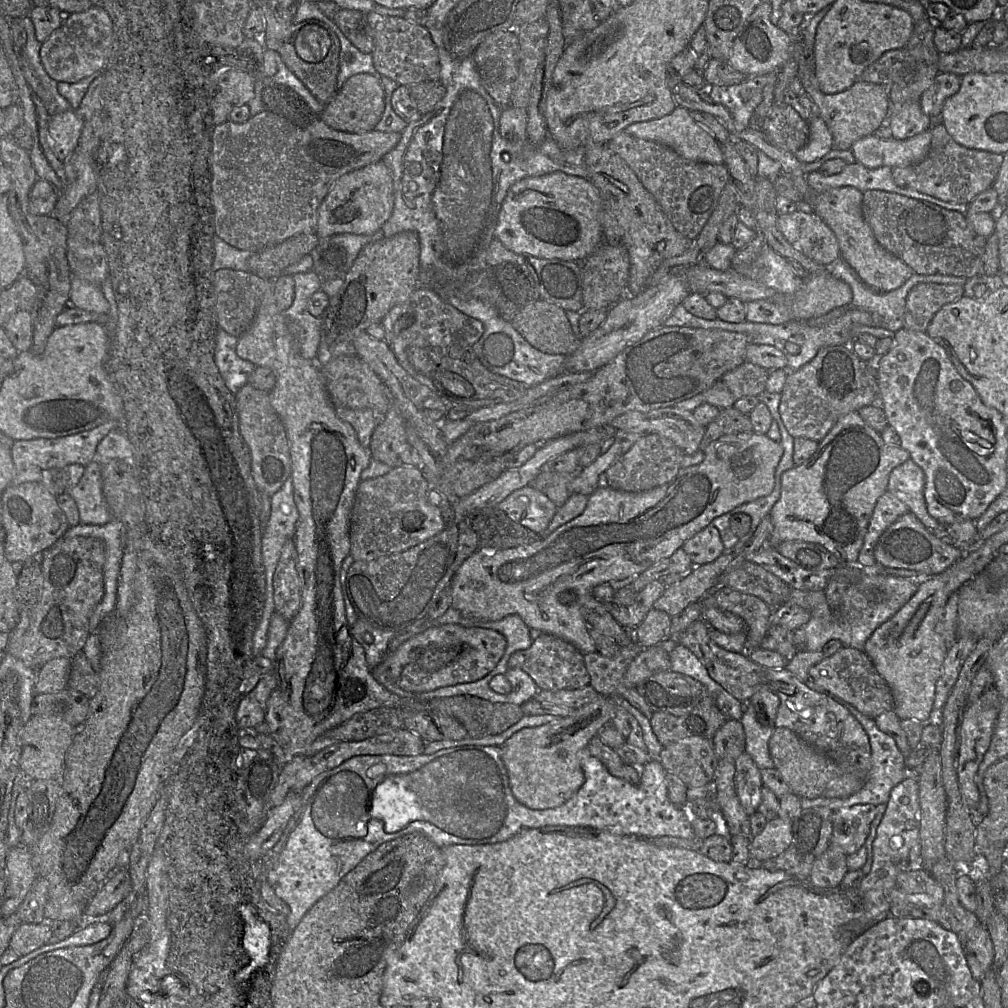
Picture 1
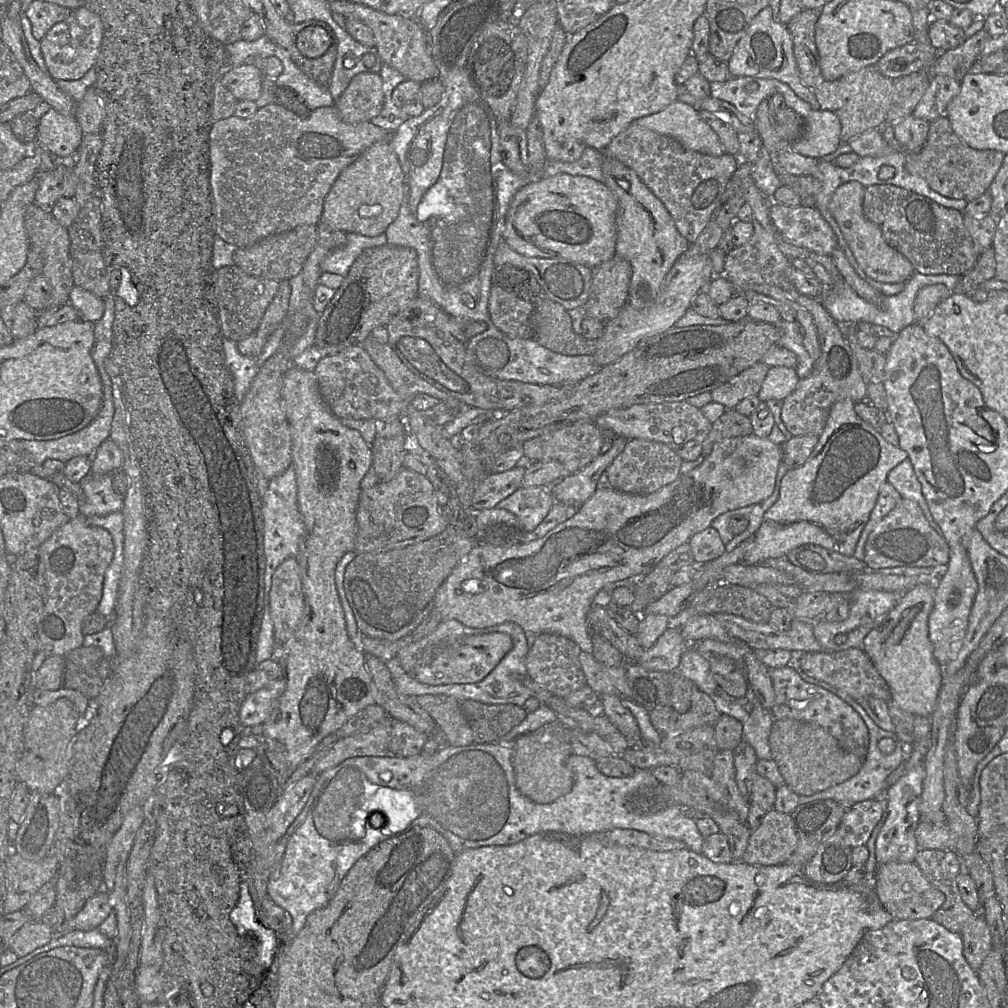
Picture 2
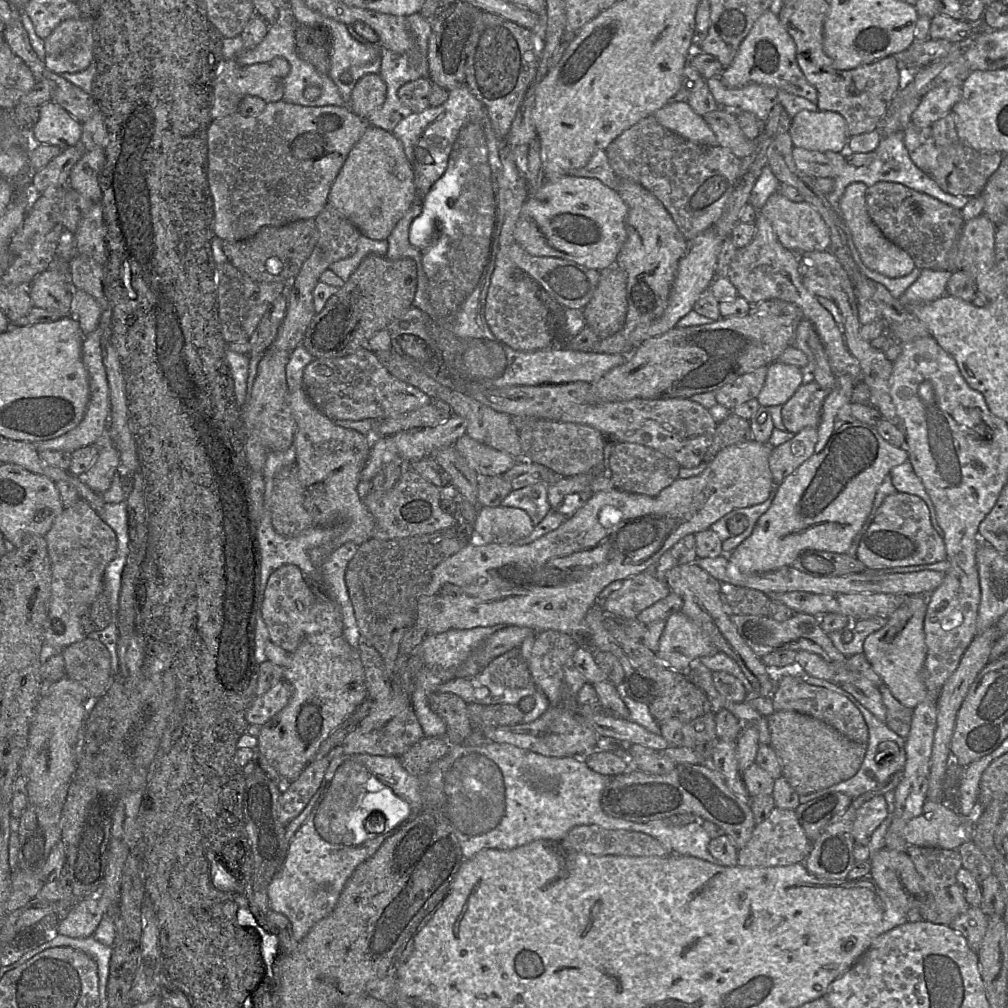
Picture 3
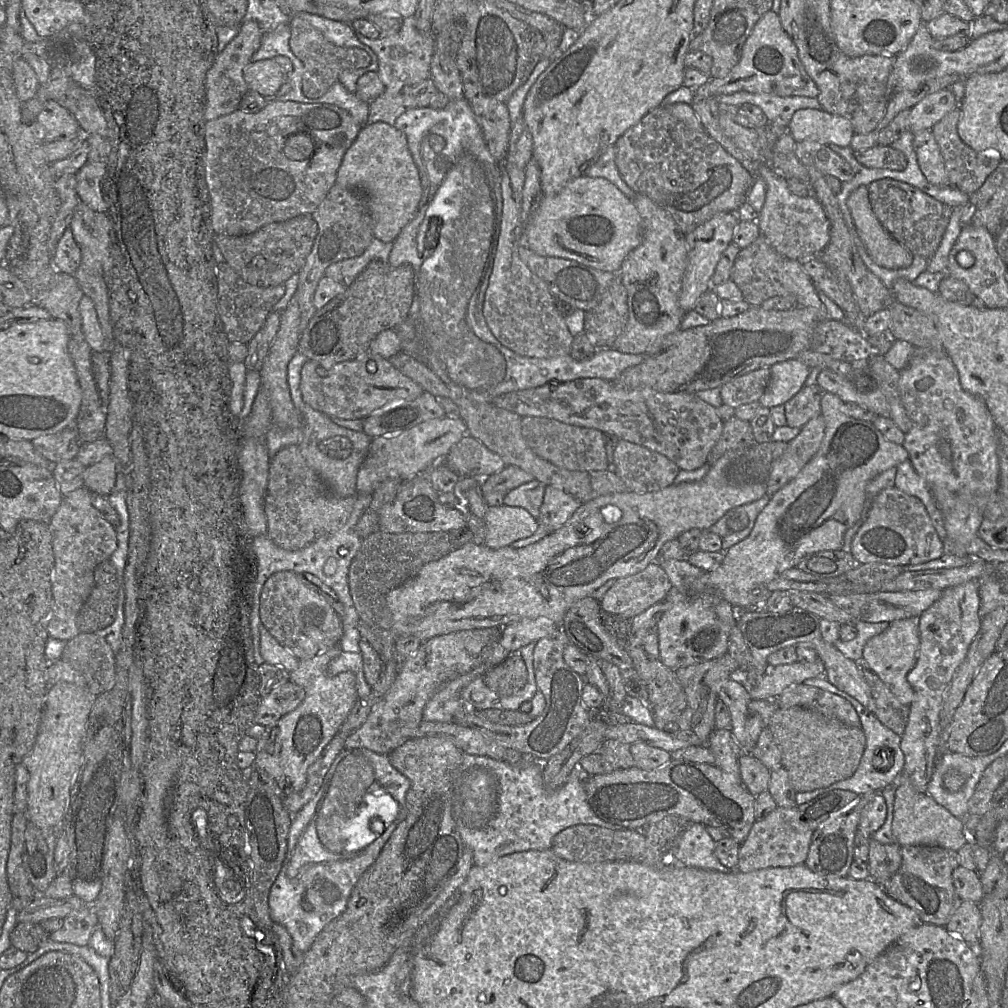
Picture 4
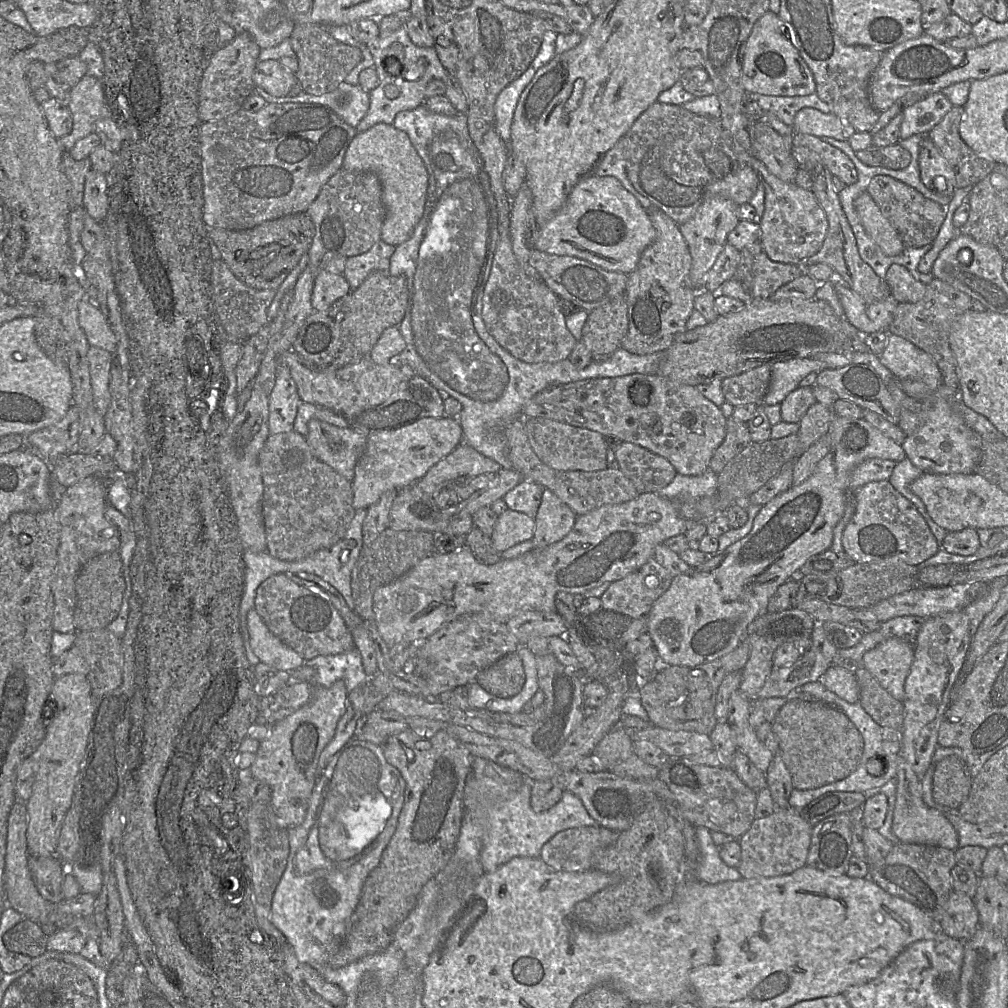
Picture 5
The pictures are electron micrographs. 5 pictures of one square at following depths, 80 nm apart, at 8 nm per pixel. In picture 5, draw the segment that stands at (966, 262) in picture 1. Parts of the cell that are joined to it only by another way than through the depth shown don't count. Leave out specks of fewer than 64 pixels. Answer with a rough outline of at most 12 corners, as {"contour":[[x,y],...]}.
{"contour":[[887,175],[867,191],[906,247],[934,242],[947,206]]}

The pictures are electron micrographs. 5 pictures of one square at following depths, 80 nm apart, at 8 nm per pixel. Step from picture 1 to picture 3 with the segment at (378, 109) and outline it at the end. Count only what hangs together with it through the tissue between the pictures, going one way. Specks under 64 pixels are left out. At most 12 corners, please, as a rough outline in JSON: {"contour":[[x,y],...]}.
{"contour":[[380,73],[356,83],[347,106],[367,118],[383,105],[387,86]]}

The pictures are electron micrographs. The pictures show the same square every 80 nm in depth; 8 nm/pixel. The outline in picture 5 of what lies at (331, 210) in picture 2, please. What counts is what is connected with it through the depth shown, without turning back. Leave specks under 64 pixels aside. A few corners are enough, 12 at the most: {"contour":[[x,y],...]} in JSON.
{"contour":[[385,123],[358,132],[342,168],[377,175],[381,240],[407,241],[423,217],[426,167]]}

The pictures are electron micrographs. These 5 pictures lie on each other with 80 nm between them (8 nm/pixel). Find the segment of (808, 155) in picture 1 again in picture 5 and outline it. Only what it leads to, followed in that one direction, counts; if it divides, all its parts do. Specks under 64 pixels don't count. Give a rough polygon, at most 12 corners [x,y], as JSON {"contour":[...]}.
{"contour":[[803,108],[794,133],[847,140],[856,130],[833,113]]}

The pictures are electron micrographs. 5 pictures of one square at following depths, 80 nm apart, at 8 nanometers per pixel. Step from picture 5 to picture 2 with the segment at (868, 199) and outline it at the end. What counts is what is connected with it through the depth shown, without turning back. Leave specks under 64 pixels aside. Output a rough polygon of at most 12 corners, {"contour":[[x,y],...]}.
{"contour":[[866,187],[832,195],[829,211],[869,278],[907,282],[914,267],[864,215]]}

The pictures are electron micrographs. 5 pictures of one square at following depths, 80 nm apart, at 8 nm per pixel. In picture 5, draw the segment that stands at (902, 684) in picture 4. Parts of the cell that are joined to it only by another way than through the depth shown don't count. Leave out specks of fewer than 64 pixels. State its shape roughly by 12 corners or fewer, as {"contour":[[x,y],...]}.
{"contour":[[891,637],[864,653],[865,667],[903,701],[914,644]]}

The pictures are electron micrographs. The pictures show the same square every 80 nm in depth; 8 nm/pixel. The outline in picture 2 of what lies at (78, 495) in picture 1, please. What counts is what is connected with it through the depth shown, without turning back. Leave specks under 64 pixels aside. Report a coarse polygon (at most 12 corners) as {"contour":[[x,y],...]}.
{"contour":[[88,474],[80,484],[82,516],[122,511],[112,474]]}

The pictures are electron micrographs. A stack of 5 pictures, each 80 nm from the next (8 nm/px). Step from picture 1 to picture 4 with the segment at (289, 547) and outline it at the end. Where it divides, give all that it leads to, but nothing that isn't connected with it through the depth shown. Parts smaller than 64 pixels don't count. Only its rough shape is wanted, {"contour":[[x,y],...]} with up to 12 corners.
{"contour":[[272,574],[260,619],[299,660],[339,646],[341,617],[301,574]]}

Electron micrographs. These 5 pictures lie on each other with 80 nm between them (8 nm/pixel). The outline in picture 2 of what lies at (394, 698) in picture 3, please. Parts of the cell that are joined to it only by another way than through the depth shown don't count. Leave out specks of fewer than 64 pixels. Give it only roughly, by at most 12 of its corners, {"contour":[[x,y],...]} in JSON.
{"contour":[[386,717],[338,741],[314,766],[319,775],[351,757],[410,757],[427,735]]}

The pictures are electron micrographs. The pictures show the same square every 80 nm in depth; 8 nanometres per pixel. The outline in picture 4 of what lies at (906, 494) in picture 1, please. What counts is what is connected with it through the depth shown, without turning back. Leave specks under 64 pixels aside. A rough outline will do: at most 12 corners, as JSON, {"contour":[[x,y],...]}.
{"contour":[[909,459],[896,467],[894,487],[917,497],[938,536],[947,536],[941,510]]}

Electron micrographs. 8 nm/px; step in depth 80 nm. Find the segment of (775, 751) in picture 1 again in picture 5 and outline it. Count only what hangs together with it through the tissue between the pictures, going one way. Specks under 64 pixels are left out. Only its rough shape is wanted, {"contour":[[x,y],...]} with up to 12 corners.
{"contour":[[803,693],[772,731],[795,789],[843,780],[863,737]]}

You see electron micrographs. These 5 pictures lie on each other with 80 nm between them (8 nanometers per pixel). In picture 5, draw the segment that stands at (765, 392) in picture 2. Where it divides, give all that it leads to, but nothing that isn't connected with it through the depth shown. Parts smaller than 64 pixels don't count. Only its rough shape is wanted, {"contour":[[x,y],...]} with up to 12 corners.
{"contour":[[815,358],[773,363],[763,405],[781,404],[804,377],[829,368]]}

